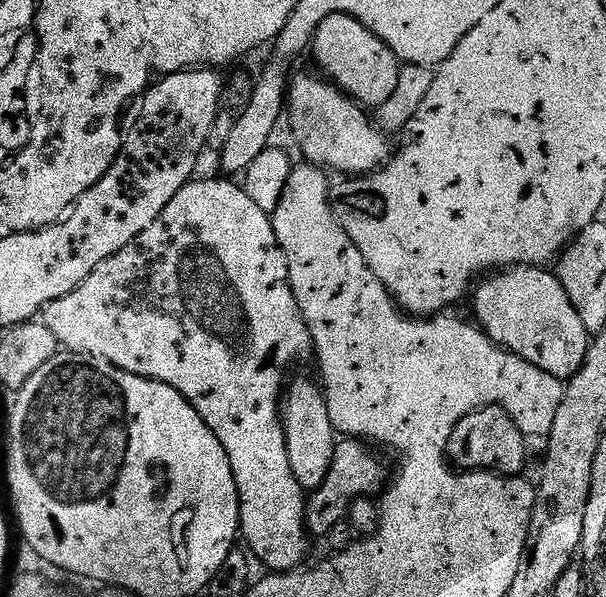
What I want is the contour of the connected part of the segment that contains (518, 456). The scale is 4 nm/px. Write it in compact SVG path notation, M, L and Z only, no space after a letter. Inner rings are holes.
M482 406L452 428L446 441L446 457L459 471L485 470L491 474L518 476L526 466L527 439L502 406Z

